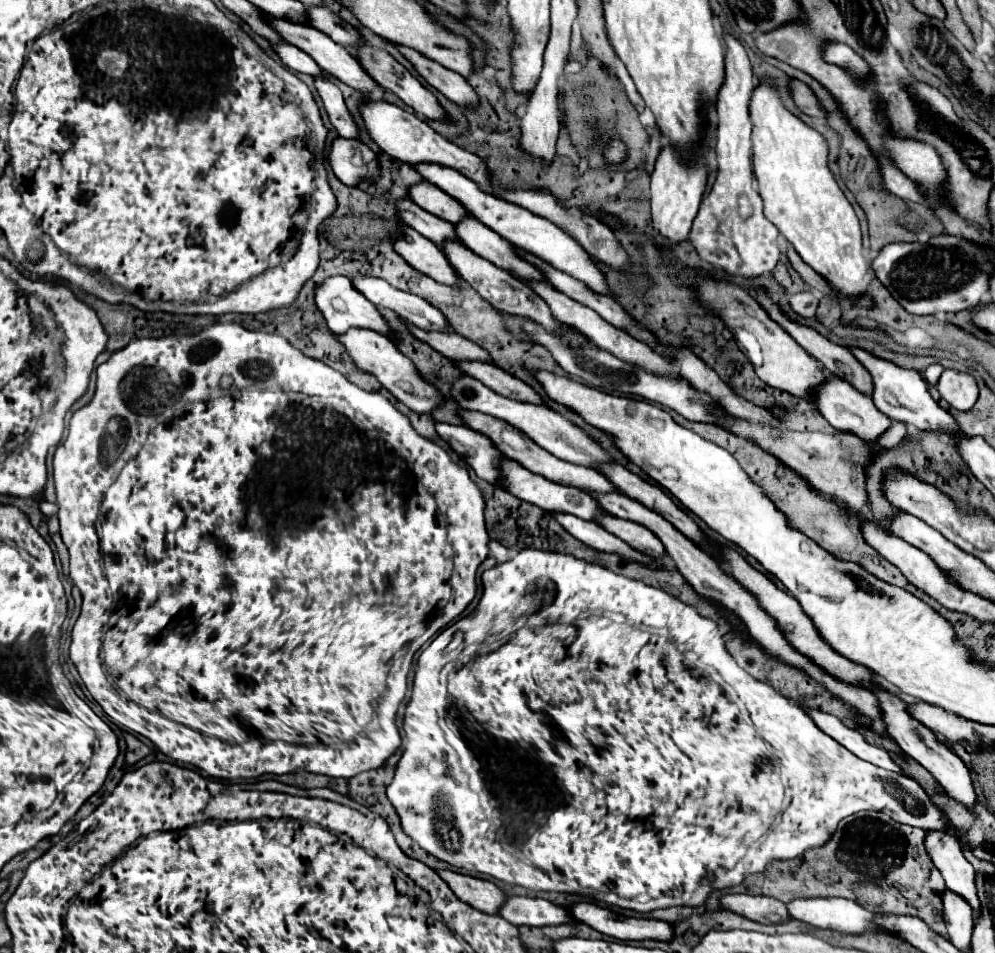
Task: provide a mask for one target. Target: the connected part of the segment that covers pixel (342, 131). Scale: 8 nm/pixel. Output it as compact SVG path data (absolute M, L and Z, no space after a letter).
M316 78L316 90L318 90L318 94L320 94L322 102L324 102L324 108L326 108L328 116L330 116L330 122L334 124L338 134L342 138L358 138L358 124L354 122L352 114L348 112L338 86L332 84L330 80Z

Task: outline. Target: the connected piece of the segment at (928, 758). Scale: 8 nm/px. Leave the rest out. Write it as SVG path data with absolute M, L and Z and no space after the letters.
M874 692L882 704L882 718L886 722L886 732L898 742L898 746L912 756L918 764L922 764L946 790L946 794L950 798L954 798L956 802L964 804L966 808L974 808L978 804L978 794L974 790L974 782L970 776L968 766L954 754L950 752L950 748L942 748L942 744L934 744L934 740L938 740L936 734L932 734L928 728L922 728L922 724L918 724L916 720L910 720L910 716L906 716L906 710L902 708L902 700L898 700L898 696L890 696L890 692Z

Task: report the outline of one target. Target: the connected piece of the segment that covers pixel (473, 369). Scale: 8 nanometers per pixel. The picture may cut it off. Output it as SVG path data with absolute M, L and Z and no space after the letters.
M460 362L458 364L460 370L476 380L480 380L482 384L486 384L488 388L492 388L494 392L518 400L518 402L532 402L532 404L544 404L542 396L528 386L526 382L514 378L512 374L504 372L498 366L490 366L490 364L482 364L482 362Z

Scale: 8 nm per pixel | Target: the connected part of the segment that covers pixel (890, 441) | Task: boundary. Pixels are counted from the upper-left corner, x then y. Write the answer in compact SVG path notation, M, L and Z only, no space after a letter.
M892 422L892 428L888 428L888 432L882 436L878 448L888 450L888 448L898 446L898 442L904 438L904 434L906 434L906 424L902 424L902 422Z

